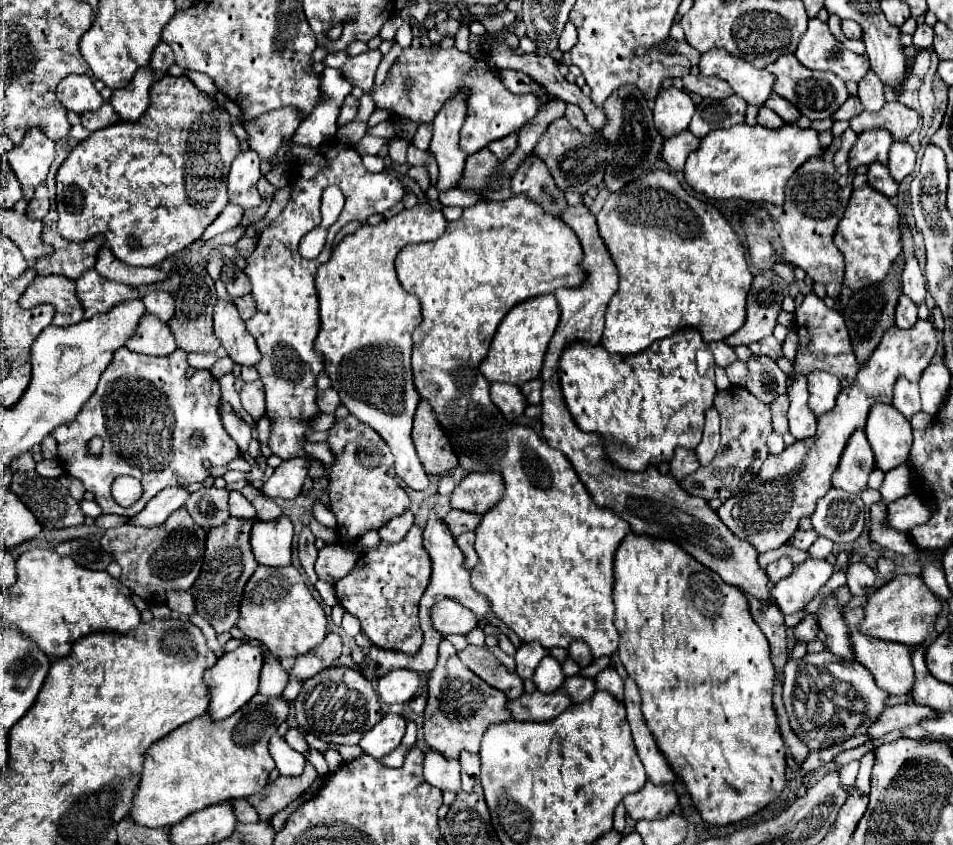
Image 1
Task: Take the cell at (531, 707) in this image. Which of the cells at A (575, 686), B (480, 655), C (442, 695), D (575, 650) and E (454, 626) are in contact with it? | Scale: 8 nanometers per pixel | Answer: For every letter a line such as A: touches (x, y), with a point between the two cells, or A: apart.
A: touches (568, 695)
B: touches (517, 697)
C: touches (508, 709)
D: apart
E: apart

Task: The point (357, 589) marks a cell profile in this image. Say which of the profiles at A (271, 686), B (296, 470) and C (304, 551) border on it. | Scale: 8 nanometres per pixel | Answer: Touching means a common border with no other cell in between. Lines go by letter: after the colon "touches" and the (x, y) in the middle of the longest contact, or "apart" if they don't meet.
A: apart
B: apart
C: apart

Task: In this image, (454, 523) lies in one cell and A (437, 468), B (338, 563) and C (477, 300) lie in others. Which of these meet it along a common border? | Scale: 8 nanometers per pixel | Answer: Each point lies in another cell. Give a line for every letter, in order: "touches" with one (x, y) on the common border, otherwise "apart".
A: apart
B: apart
C: touches (479, 522)

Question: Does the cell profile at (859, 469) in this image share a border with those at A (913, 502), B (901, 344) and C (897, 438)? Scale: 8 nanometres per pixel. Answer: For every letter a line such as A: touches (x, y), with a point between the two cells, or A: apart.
A: apart
B: touches (842, 454)
C: touches (870, 447)

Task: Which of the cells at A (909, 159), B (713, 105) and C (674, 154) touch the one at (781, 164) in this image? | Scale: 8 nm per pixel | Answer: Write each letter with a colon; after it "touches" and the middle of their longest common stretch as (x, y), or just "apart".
A: apart
B: touches (722, 127)
C: touches (691, 152)

